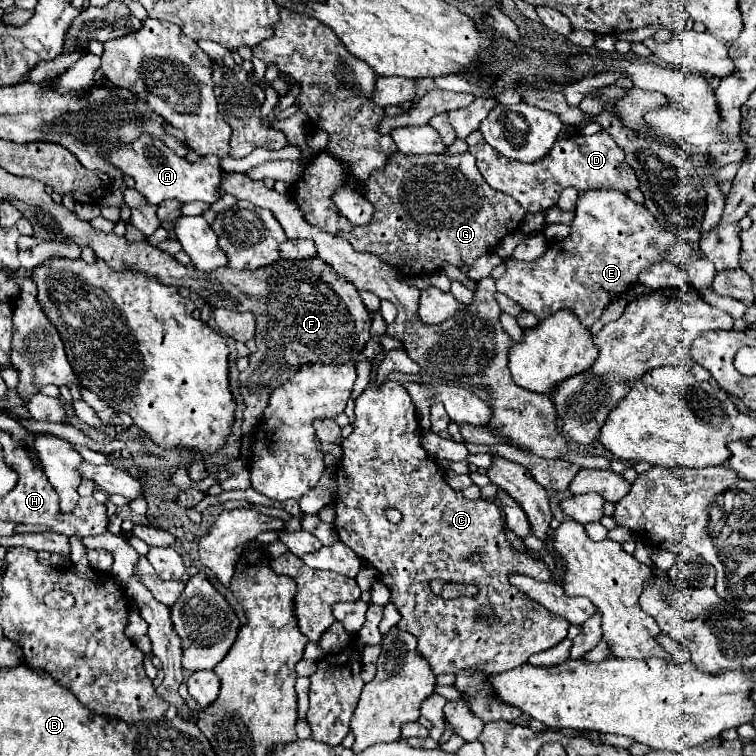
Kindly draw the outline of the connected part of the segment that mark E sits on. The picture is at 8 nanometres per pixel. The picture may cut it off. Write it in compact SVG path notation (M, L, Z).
M620 191L580 193L570 229L566 239L550 241L548 251L532 263L506 259L506 271L496 279L496 289L516 301L524 311L534 313L538 321L560 309L570 309L590 329L606 307L638 283L638 275L644 269L662 263L668 247L676 243L674 233L666 231L644 205L634 203Z

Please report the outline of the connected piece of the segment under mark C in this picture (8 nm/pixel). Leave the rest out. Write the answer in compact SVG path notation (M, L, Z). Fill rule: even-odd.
M372 381L364 393L356 399L356 429L342 441L342 463L338 469L338 495L336 495L336 519L334 529L340 541L346 543L362 561L376 567L382 581L390 587L392 601L398 607L402 619L400 629L418 637L418 651L430 661L436 675L456 673L472 667L486 673L504 673L516 669L528 661L530 655L546 651L558 645L566 635L570 623L552 615L546 607L540 607L534 599L528 599L520 589L508 583L508 573L530 573L538 579L550 579L550 571L544 561L534 561L524 553L516 553L504 533L502 509L486 499L466 499L462 491L454 491L446 481L436 459L430 457L420 445L420 425L416 419L416 407L404 387L396 381L376 383ZM396 507L402 511L402 521L392 525L384 509ZM478 553L480 561L472 563L470 555ZM432 579L472 583L478 587L474 597L442 599L430 589Z

